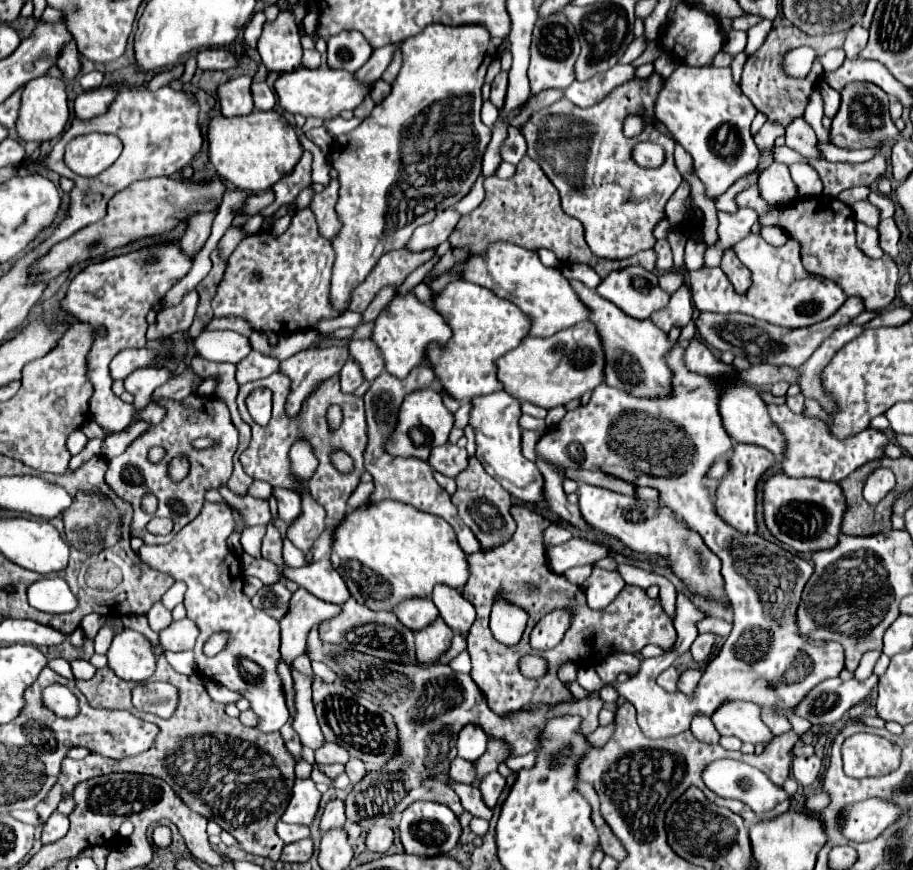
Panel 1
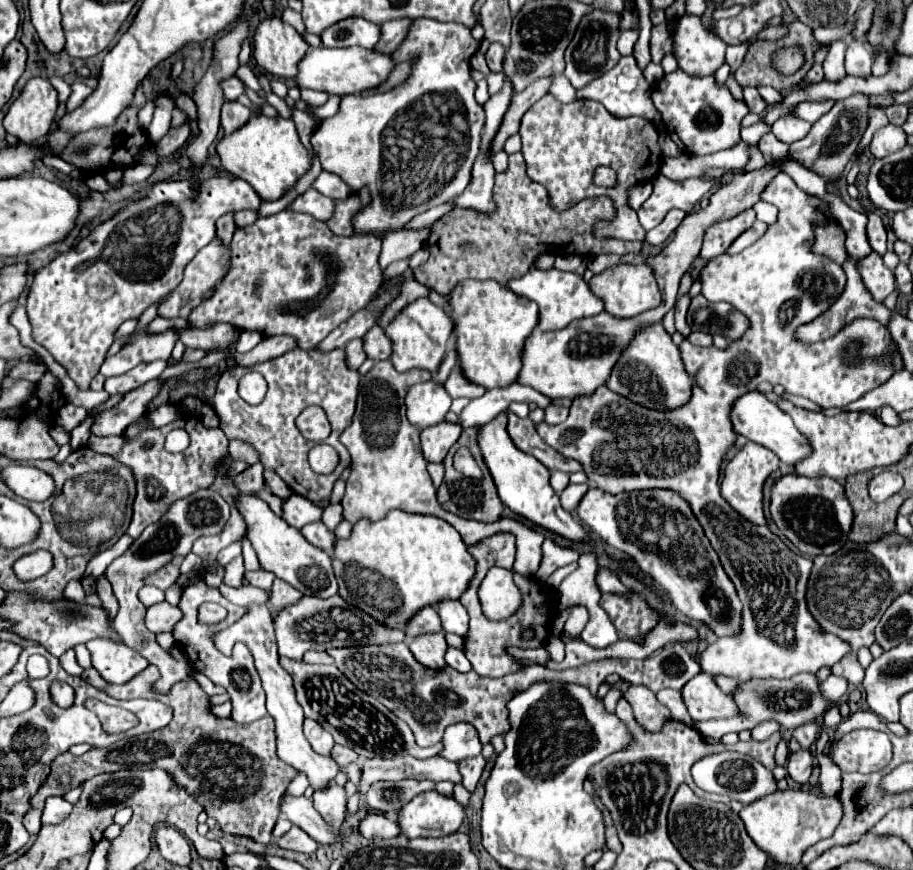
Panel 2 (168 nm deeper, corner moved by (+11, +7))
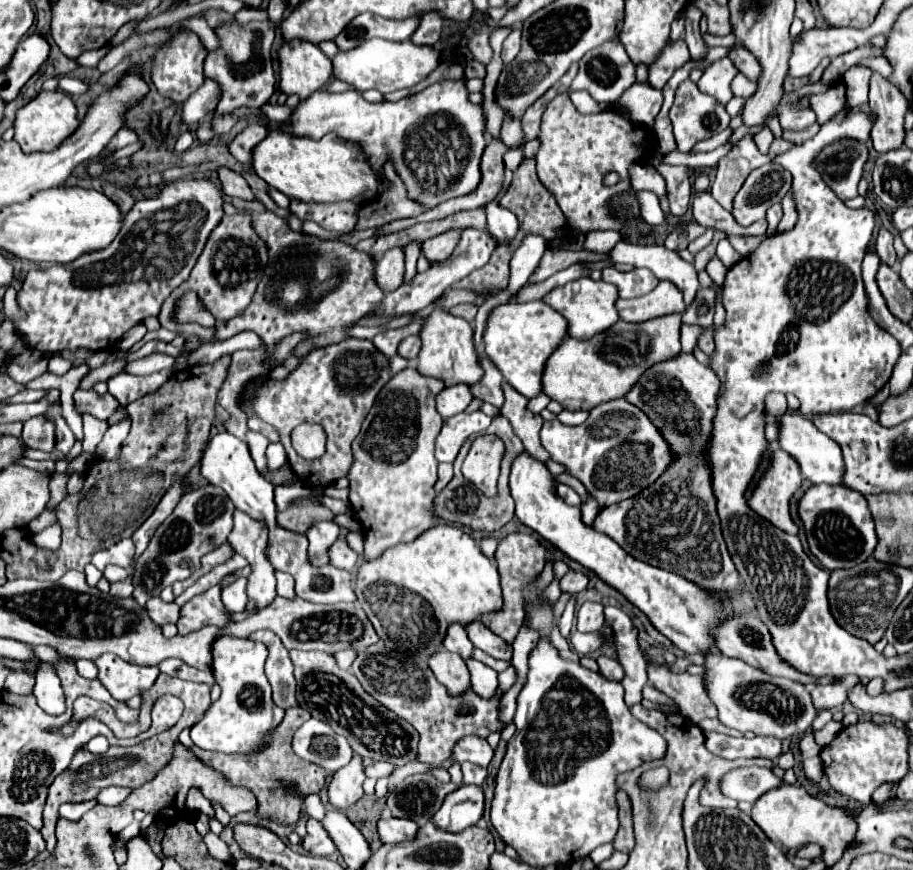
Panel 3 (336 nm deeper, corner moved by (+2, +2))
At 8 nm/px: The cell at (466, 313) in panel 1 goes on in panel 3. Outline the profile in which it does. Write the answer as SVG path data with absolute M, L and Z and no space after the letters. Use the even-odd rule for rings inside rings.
M544 301L532 303L504 303L498 305L490 317L484 331L486 355L498 365L504 381L510 383L524 397L532 399L542 393L542 373L548 357L568 335L568 321L556 309Z

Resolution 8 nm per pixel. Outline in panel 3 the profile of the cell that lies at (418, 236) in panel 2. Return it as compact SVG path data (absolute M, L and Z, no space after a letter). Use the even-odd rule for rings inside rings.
M402 249L386 251L376 261L374 277L378 277L378 285L382 285L382 289L386 289L386 293L398 289L398 285L402 285L402 277L404 277L404 251Z

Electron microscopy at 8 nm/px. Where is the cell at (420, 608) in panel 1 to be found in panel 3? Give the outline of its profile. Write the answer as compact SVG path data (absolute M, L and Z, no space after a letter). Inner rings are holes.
M450 625L450 627L448 627L446 639L444 639L444 647L446 647L448 651L458 653L464 661L468 661L468 659L472 657L472 651L474 651L474 645L472 645L472 641L468 639L466 629L464 629L462 625Z

